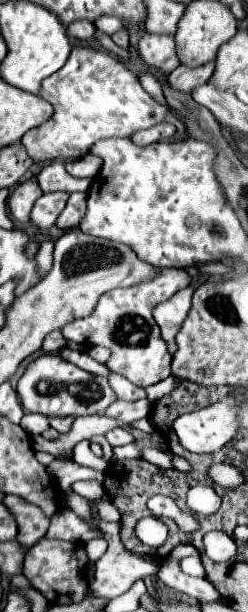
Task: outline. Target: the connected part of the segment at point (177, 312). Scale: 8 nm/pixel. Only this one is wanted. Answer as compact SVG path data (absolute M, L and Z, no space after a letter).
M187 286L183 290L179 290L173 298L169 298L167 302L161 302L153 308L153 318L161 328L163 340L169 346L169 352L175 352L175 334L179 332L187 312L191 310L191 296L193 296L193 288Z

